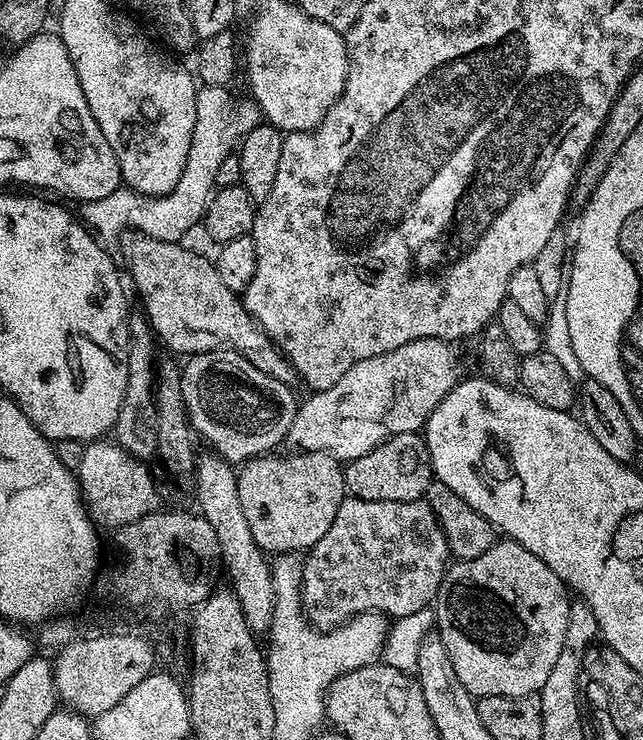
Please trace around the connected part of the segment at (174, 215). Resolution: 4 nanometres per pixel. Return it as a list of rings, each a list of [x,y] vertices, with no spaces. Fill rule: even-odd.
[[[200,86],[196,89],[196,125],[190,142],[190,154],[186,158],[186,170],[182,170],[182,178],[178,178],[178,186],[165,196],[143,196],[133,188],[121,186],[114,194],[106,194],[106,198],[89,200],[83,205],[85,225],[105,245],[119,241],[124,233],[131,230],[141,232],[143,236],[158,238],[158,242],[181,243],[184,235],[192,227],[199,225],[204,219],[204,211],[216,191],[216,175],[222,158],[226,158],[234,148],[232,132],[224,121],[224,103],[228,100],[227,87]]]

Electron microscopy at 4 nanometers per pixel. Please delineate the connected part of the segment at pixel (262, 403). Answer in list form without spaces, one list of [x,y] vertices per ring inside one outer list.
[[[229,348],[195,352],[187,357],[180,370],[180,389],[193,433],[199,439],[201,436],[211,451],[233,466],[239,466],[245,460],[253,460],[255,456],[271,453],[275,444],[283,445],[298,407],[298,399],[288,386],[282,386],[281,381],[262,374],[262,370],[250,366],[250,362],[242,358],[242,354],[231,352]]]

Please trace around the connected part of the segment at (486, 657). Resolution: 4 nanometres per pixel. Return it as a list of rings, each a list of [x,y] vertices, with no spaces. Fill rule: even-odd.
[[[507,538],[501,539],[486,554],[478,554],[478,558],[469,560],[456,560],[444,574],[444,581],[440,584],[440,591],[436,594],[434,601],[434,611],[436,613],[435,627],[438,635],[446,645],[446,651],[450,654],[450,662],[454,662],[454,670],[458,673],[458,679],[462,681],[462,686],[473,698],[481,696],[535,696],[542,686],[546,686],[546,677],[550,675],[550,670],[554,670],[554,662],[558,662],[558,654],[562,654],[564,643],[566,642],[566,622],[568,621],[568,605],[570,603],[570,592],[565,584],[560,581],[558,574],[542,562],[526,546],[516,543]]]

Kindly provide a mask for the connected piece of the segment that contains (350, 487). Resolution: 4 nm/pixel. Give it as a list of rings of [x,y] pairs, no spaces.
[[[420,432],[392,436],[374,450],[370,450],[370,454],[362,454],[362,458],[347,461],[343,469],[347,495],[363,500],[418,500],[427,493],[434,479],[428,447]]]

